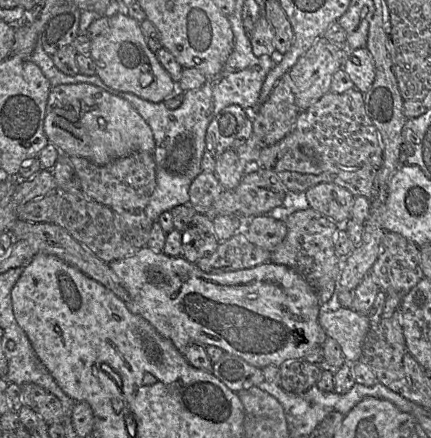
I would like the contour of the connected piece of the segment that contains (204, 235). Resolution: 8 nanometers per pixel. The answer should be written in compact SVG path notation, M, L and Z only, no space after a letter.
M195 213L189 227L182 232L182 257L196 264L200 259L213 254L219 243L212 219Z

